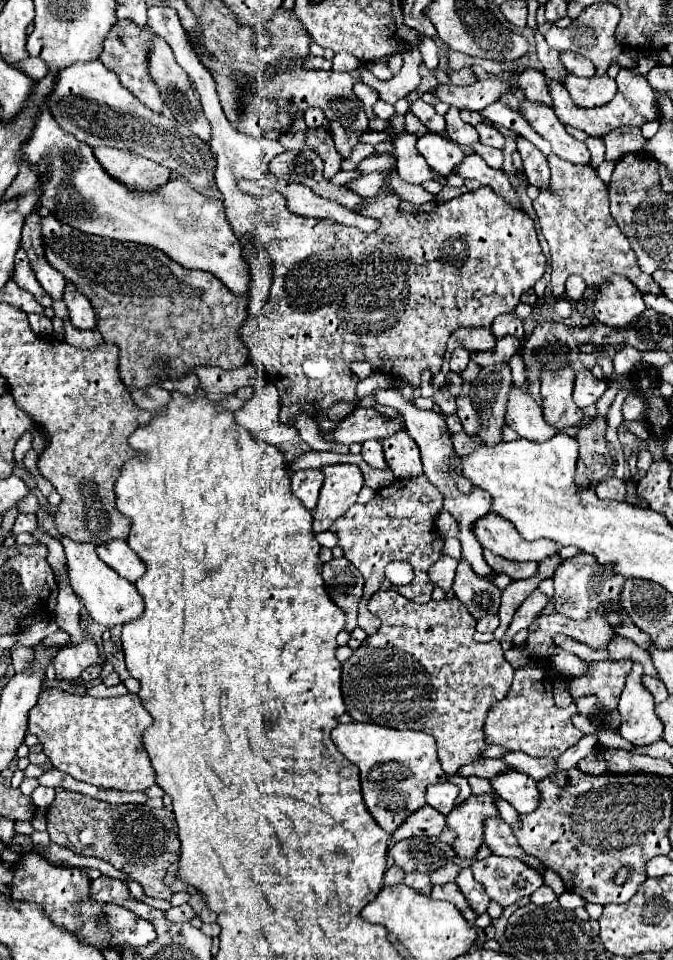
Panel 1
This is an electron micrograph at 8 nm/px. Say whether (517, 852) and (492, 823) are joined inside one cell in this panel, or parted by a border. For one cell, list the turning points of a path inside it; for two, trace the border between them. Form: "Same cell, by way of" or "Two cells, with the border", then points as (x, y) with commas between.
Same cell, by way of (510, 851), (497, 841)

